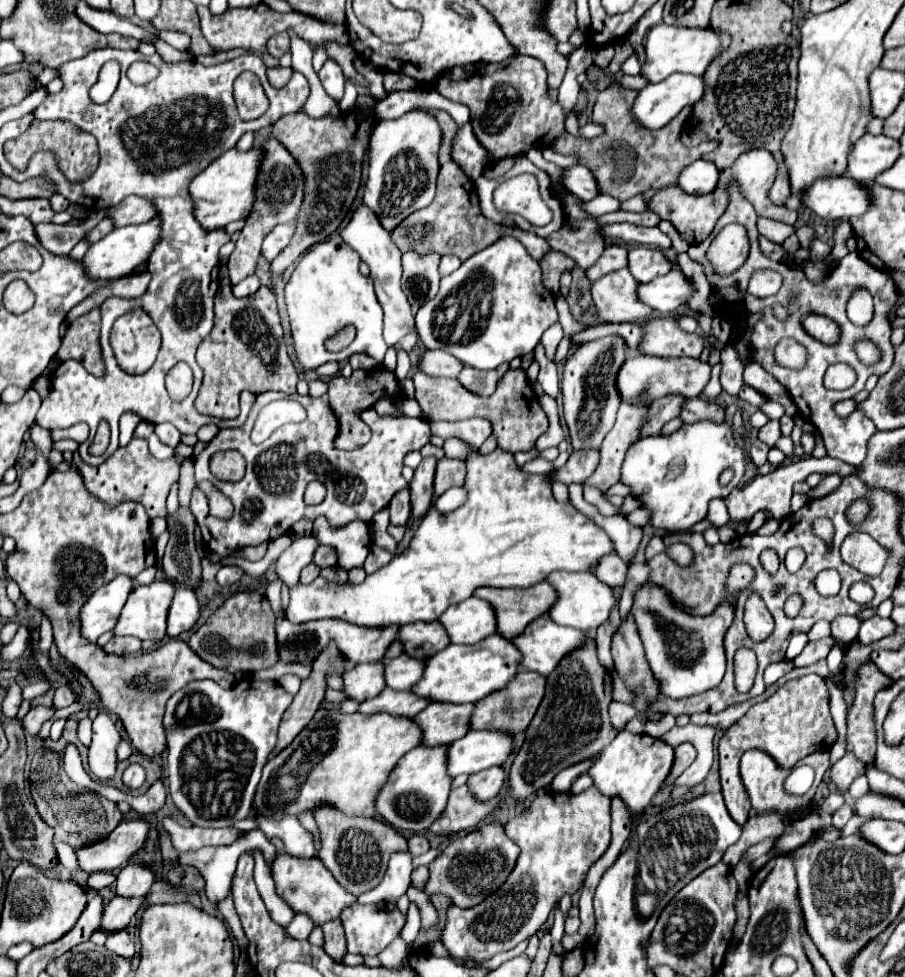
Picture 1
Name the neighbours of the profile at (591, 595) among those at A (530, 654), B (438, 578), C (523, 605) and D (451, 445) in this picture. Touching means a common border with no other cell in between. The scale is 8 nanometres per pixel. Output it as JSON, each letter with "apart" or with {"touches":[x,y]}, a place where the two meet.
{"A":{"touches":[563,625]},"B":{"touches":[568,571]},"C":{"touches":[555,592]},"D":"apart"}

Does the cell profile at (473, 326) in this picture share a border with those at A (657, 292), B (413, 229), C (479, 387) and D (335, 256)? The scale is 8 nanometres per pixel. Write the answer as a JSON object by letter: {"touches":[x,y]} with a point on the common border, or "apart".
{"A":"apart","B":{"touches":[500,238]},"C":{"touches":[485,369]},"D":"apart"}

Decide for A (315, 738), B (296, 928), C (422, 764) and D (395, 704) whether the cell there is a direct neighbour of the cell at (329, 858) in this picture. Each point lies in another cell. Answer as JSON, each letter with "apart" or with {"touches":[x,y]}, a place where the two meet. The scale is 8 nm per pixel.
{"A":{"touches":[343,813]},"B":"apart","C":{"touches":[389,824]},"D":"apart"}

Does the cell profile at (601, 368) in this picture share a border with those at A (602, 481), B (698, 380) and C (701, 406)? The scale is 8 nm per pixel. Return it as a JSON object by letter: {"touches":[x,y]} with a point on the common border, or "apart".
{"A":{"touches":[611,427]},"B":{"touches":[616,377]},"C":"apart"}

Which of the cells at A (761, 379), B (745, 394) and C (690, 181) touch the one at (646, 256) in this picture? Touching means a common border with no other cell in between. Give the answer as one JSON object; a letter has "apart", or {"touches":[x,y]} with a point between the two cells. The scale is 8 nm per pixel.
{"A":"apart","B":"apart","C":"apart"}

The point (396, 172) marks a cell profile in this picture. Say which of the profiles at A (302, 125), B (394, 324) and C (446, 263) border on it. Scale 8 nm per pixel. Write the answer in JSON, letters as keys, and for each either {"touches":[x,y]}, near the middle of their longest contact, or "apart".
{"A":{"touches":[370,136]},"B":{"touches":[377,217]},"C":"apart"}

